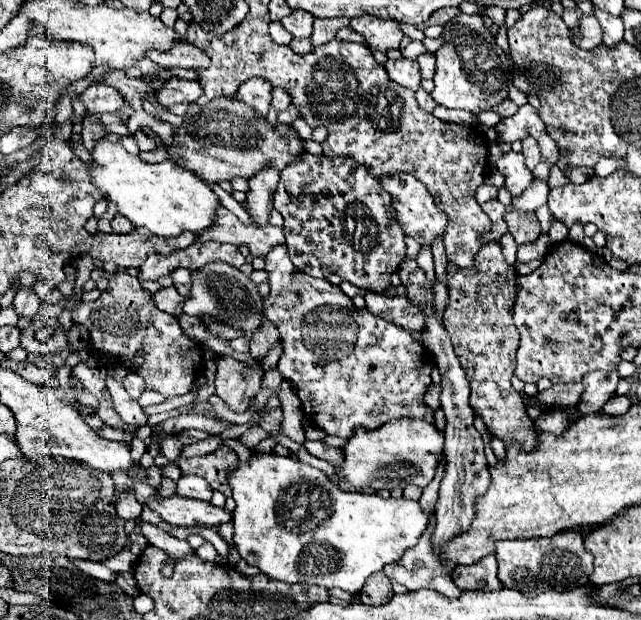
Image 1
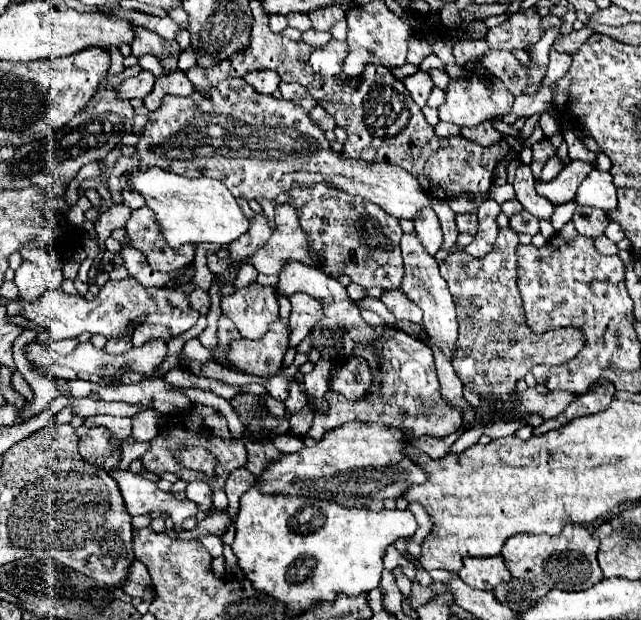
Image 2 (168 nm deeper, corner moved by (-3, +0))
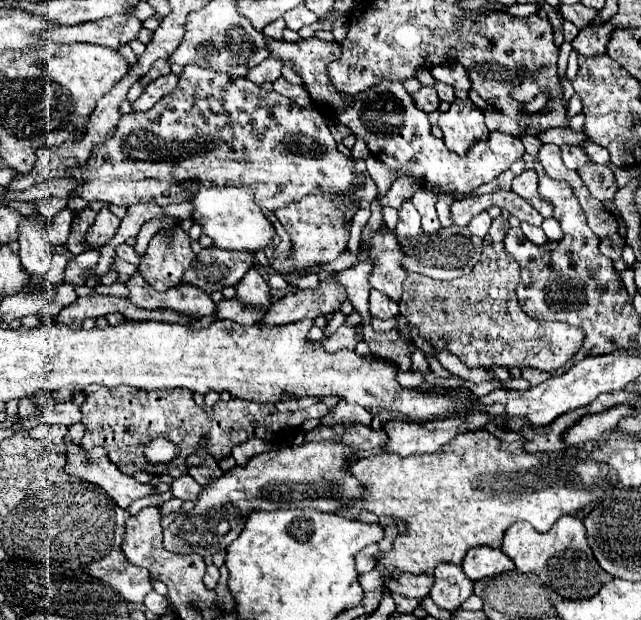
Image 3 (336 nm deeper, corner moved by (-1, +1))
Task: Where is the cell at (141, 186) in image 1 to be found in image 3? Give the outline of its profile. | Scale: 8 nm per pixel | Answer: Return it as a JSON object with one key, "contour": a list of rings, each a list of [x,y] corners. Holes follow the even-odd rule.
{"contour":[[[204,186],[198,188],[198,194],[190,202],[194,204],[194,218],[202,224],[204,234],[214,240],[216,248],[256,254],[268,248],[276,236],[274,224],[264,216],[262,208],[254,202],[252,190],[246,186]]]}

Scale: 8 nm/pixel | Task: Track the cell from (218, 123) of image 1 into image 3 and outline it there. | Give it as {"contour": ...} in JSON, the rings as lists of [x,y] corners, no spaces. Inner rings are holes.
{"contour":[[[184,66],[184,74],[180,76],[178,88],[174,92],[170,92],[168,96],[164,96],[162,100],[158,100],[150,110],[124,114],[118,122],[116,132],[108,140],[104,140],[102,144],[96,144],[92,148],[92,154],[90,154],[88,162],[84,166],[68,170],[66,178],[72,178],[72,180],[78,182],[78,186],[70,192],[70,196],[80,196],[86,202],[98,200],[98,202],[110,202],[110,204],[118,204],[118,206],[132,206],[136,202],[152,202],[152,204],[158,204],[158,206],[168,206],[168,204],[174,204],[174,202],[184,202],[188,200],[191,194],[196,193],[199,182],[200,184],[216,184],[216,186],[248,186],[248,188],[254,190],[256,204],[260,204],[260,208],[264,208],[264,210],[278,210],[278,208],[288,206],[290,202],[296,202],[296,200],[300,200],[308,194],[314,194],[314,192],[354,190],[354,188],[364,184],[362,174],[358,174],[358,178],[356,178],[354,160],[346,158],[336,148],[336,142],[334,142],[334,138],[328,130],[328,120],[318,108],[302,108],[296,102],[288,100],[286,96],[282,96],[274,90],[266,90],[266,88],[260,88],[260,86],[252,84],[248,78],[224,76],[220,72],[212,72],[212,70],[206,70],[206,68],[200,68],[200,66]],[[186,182],[194,182],[194,188],[193,186],[184,188]]]}

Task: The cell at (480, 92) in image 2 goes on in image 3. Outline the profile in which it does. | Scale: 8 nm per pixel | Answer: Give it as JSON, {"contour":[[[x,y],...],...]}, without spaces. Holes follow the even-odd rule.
{"contour":[[[454,100],[450,110],[440,114],[438,126],[444,132],[446,148],[458,156],[464,156],[476,142],[488,140],[484,112],[470,100]]]}

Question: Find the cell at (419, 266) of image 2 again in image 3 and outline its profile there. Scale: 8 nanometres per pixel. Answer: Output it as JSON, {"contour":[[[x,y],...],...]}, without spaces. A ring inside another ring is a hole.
{"contour":[[[404,200],[402,206],[398,208],[398,226],[396,226],[396,236],[398,238],[412,238],[420,234],[420,214],[416,212],[414,204],[410,200]]]}

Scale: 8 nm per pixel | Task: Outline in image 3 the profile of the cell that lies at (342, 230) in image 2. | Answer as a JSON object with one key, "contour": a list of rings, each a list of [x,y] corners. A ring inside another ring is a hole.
{"contour":[[[382,226],[382,228],[378,230],[378,234],[370,240],[370,244],[372,244],[372,248],[370,248],[368,256],[370,256],[370,260],[374,262],[374,272],[372,272],[372,276],[370,276],[370,286],[376,288],[376,290],[380,290],[382,294],[386,294],[390,300],[400,302],[400,298],[402,298],[402,282],[406,280],[408,274],[406,274],[406,270],[404,270],[402,264],[400,264],[400,260],[402,260],[402,250],[400,250],[400,246],[398,246],[396,236],[394,236],[392,232],[384,230],[384,226]]]}

